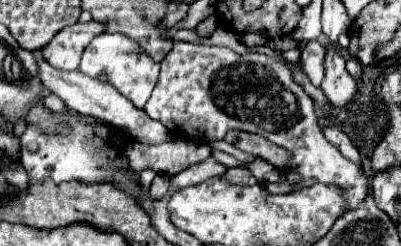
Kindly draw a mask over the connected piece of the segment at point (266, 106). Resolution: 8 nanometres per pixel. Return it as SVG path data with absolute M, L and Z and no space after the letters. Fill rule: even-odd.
M175 41L173 49L161 61L157 87L145 111L169 131L181 131L205 143L223 139L227 131L263 135L271 143L287 147L293 153L291 171L301 173L303 179L317 179L319 183L337 183L343 187L349 199L347 209L357 207L369 191L361 167L345 159L339 149L323 137L313 101L293 81L291 69L263 53L239 55L227 47Z

